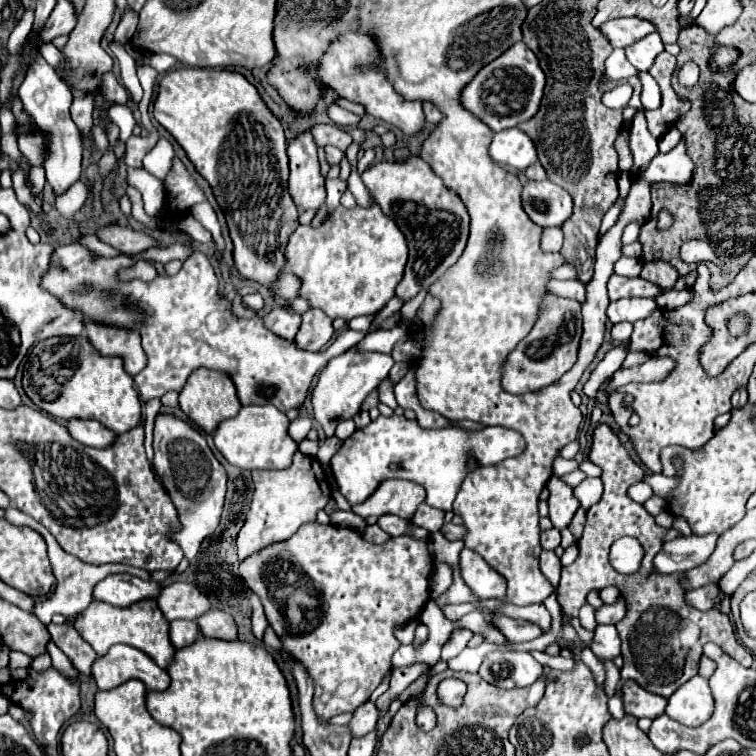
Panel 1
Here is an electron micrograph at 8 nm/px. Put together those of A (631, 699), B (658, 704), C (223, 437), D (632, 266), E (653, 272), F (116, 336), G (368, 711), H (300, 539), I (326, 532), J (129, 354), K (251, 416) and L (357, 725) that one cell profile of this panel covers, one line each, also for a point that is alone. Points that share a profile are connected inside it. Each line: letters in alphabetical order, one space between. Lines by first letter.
A B
C K
D
E
F J
G L
H I

